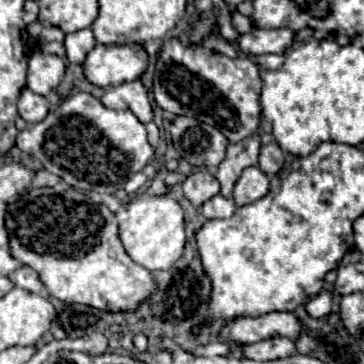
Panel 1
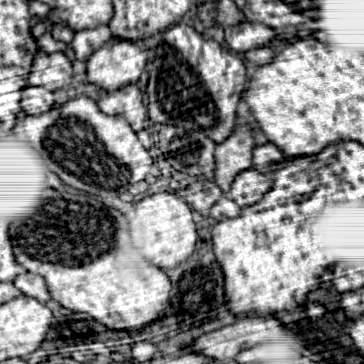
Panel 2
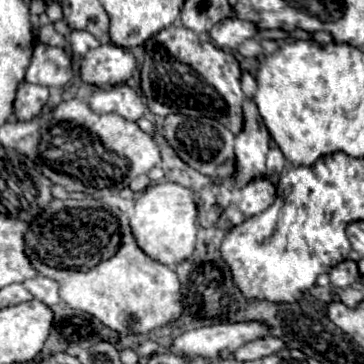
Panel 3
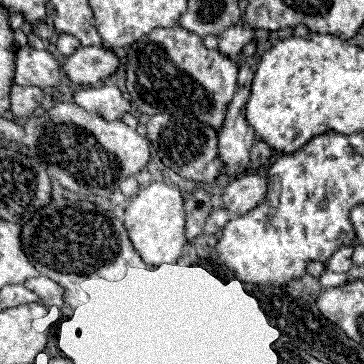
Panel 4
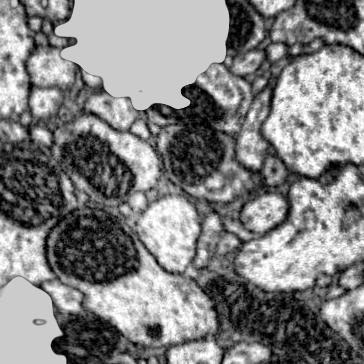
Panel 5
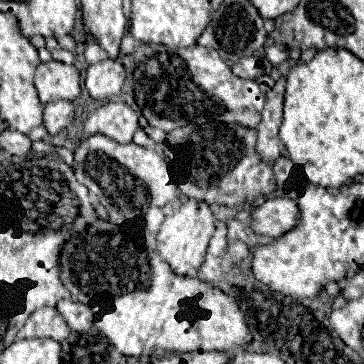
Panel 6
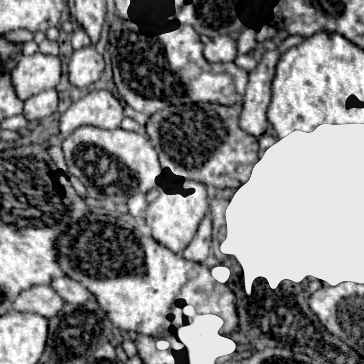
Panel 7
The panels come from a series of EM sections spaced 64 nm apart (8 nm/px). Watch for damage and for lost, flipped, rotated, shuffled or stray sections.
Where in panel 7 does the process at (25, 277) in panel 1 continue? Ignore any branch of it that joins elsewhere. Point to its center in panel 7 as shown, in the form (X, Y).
(71, 292)

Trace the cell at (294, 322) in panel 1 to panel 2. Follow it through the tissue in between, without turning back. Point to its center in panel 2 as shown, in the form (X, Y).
(225, 345)

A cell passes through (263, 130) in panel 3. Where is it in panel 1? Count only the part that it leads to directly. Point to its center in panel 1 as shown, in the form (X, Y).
(238, 157)

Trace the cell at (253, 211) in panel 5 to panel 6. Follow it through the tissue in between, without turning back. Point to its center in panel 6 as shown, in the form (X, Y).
(278, 214)

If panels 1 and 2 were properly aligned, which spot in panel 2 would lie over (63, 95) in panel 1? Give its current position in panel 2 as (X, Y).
(66, 94)

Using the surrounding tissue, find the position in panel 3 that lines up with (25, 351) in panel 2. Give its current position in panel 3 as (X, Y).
(29, 350)

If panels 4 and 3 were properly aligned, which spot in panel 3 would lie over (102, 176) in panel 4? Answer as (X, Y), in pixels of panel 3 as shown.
(110, 178)

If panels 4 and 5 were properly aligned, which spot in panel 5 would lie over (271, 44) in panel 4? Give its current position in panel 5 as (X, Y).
(291, 60)

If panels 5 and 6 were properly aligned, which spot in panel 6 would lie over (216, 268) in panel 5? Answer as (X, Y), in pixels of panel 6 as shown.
(226, 273)

